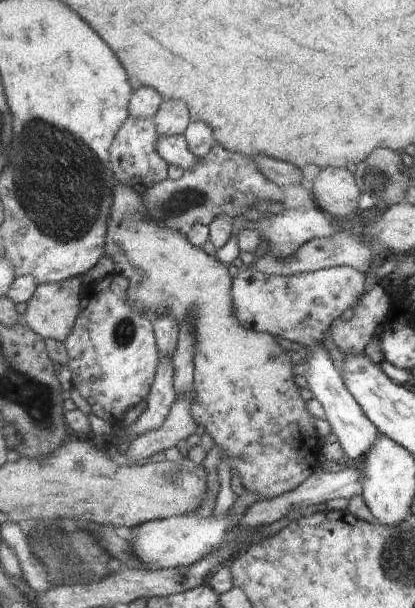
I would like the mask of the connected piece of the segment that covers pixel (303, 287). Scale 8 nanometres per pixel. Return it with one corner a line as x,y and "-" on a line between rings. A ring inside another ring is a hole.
335,266
315,272
285,276
266,275
240,268
232,280
231,295
235,318
246,329
285,338
303,346
319,344
333,320
357,304
368,288
366,275
349,268

